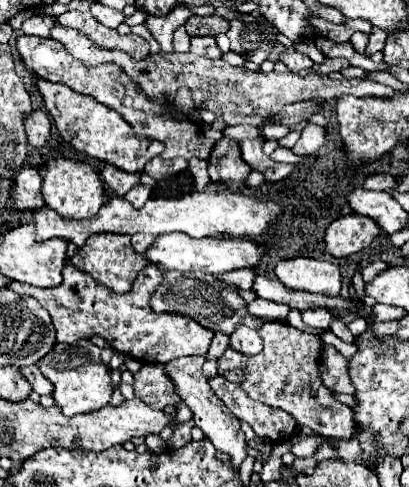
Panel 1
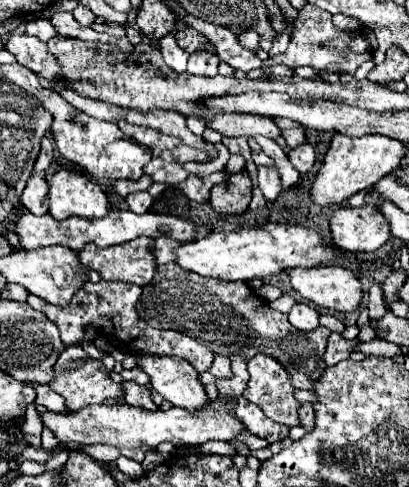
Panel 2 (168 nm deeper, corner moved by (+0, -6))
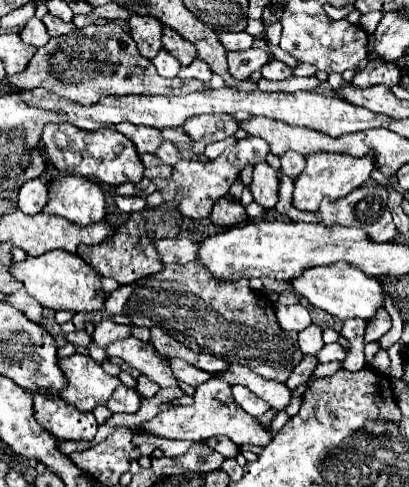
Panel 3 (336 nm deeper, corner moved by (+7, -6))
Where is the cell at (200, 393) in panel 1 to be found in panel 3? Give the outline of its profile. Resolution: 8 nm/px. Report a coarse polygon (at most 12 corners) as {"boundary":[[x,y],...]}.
{"boundary":[[127,337],[105,349],[161,389],[179,387],[171,363],[149,343]]}

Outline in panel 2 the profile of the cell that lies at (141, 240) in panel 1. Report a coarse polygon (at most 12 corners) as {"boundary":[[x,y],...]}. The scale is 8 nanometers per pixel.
{"boundary":[[158,237],[152,253],[160,265],[176,261],[174,251],[182,243]]}

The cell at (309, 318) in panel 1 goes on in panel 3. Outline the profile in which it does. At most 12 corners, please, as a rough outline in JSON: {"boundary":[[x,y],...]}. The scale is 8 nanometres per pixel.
{"boundary":[[301,303],[277,305],[281,329],[303,331],[311,325],[309,309]]}

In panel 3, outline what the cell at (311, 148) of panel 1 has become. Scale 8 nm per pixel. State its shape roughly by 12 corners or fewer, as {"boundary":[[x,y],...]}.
{"boundary":[[295,151],[281,155],[281,171],[295,179],[305,157]]}

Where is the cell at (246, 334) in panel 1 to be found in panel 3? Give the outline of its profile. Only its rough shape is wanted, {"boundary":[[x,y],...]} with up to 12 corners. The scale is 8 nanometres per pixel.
{"boundary":[[209,379],[193,405],[161,411],[141,431],[165,439],[225,435],[265,447],[269,427]]}

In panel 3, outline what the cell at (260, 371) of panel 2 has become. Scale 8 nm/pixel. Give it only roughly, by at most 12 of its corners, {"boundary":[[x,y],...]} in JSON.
{"boundary":[[243,385],[233,387],[235,401],[253,417],[269,411],[269,403]]}

